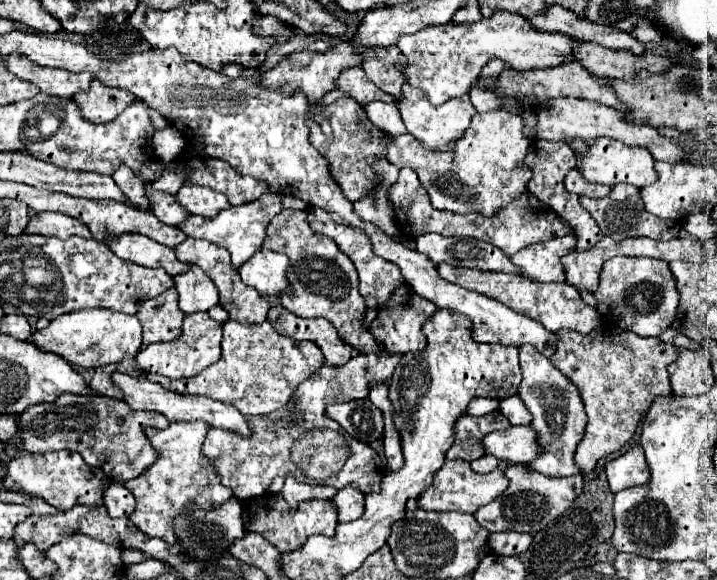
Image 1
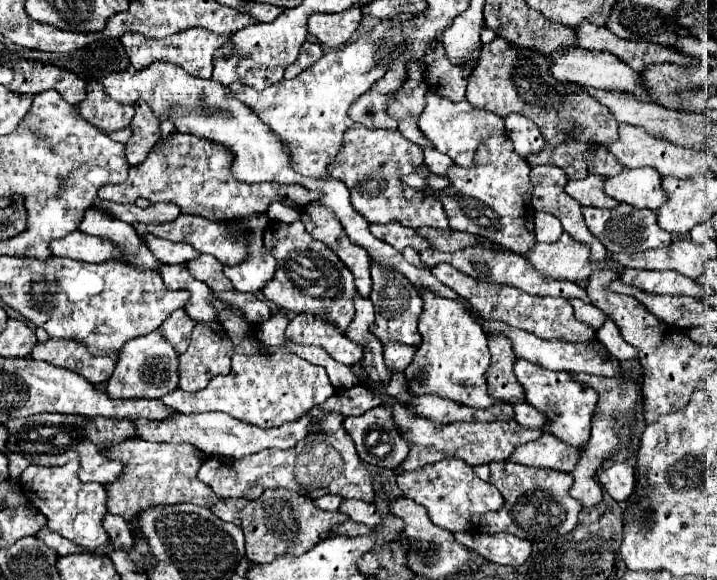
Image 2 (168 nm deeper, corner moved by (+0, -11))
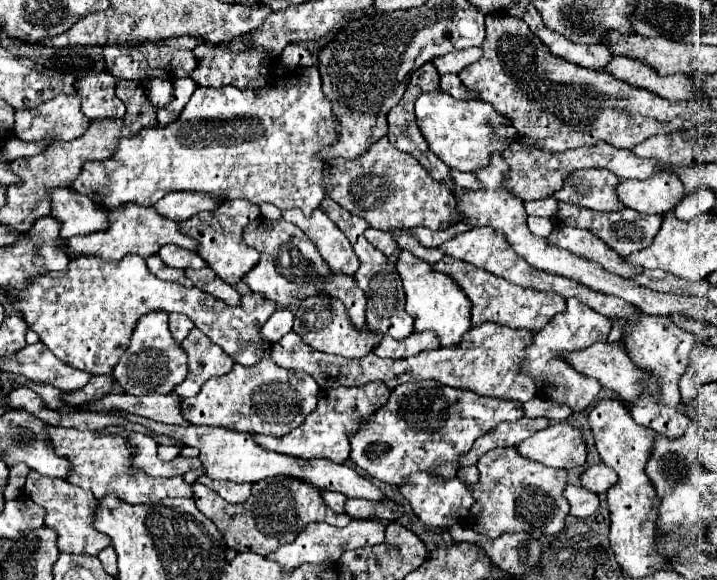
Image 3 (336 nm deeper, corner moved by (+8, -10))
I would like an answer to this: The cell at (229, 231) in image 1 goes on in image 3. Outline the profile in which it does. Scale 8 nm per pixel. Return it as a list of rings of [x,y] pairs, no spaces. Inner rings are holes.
[[[126,204],[126,206],[120,206],[120,208],[108,210],[108,218],[110,218],[110,228],[108,230],[68,238],[66,240],[68,252],[74,258],[96,256],[96,258],[102,258],[106,262],[118,262],[126,254],[138,254],[142,258],[148,258],[148,256],[156,254],[158,248],[164,246],[164,244],[176,244],[180,248],[188,248],[188,250],[194,250],[194,252],[198,250],[198,242],[194,238],[188,238],[186,234],[182,234],[178,222],[160,216],[154,208],[146,208],[146,206],[140,206],[140,204]]]

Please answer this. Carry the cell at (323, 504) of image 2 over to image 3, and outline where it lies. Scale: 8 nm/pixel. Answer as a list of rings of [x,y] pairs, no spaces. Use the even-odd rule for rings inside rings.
[[[322,492],[322,500],[324,500],[324,504],[328,506],[328,508],[332,508],[334,512],[344,512],[344,500],[346,500],[346,496],[344,494],[340,494],[340,492]]]

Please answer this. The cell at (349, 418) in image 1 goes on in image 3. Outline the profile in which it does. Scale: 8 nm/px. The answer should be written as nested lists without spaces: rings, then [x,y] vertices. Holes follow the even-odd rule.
[[[436,380],[400,384],[376,414],[360,420],[360,428],[348,436],[352,446],[350,460],[386,484],[402,484],[416,470],[434,470],[440,478],[450,478],[456,474],[458,456],[470,450],[478,436],[500,422],[520,418],[520,402],[484,398],[470,390],[442,386]]]

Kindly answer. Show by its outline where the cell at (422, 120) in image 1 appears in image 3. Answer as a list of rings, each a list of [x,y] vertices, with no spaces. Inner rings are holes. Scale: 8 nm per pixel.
[[[426,92],[416,100],[416,120],[430,150],[450,168],[472,172],[488,164],[492,152],[506,150],[516,140],[516,130],[488,102],[456,100],[444,92]]]

